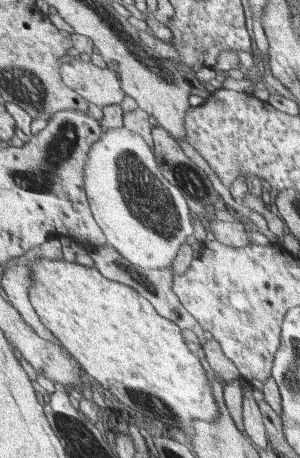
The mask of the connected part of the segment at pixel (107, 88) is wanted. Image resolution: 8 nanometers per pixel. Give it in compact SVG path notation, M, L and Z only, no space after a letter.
M88 57L66 60L63 76L71 88L101 108L121 104L127 98L119 74L113 69L100 69Z

